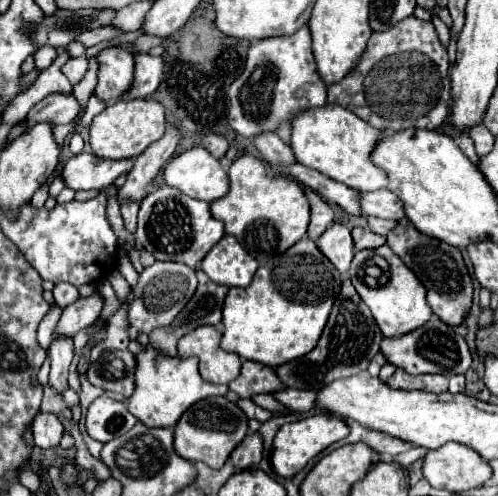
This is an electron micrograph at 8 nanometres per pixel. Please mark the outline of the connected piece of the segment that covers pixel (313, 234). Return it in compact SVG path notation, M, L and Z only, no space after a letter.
M305 188L305 196L307 196L309 204L311 204L311 222L309 222L307 236L315 242L333 224L333 210L311 188Z

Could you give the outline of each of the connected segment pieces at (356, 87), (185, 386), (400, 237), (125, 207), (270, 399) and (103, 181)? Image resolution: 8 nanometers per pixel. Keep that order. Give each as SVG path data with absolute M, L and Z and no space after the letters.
M409 16L385 32L373 32L367 48L349 76L327 88L327 102L339 104L375 128L403 132L407 128L435 130L449 114L449 58L431 22Z
M137 340L129 342L129 350L135 356L135 392L129 398L129 412L147 426L153 428L173 428L181 414L195 402L207 396L225 396L229 392L227 385L213 385L199 376L195 360L181 356L163 356L155 352L151 344L143 346Z
M407 218L397 222L397 226L387 234L387 246L423 282L423 286L427 288L427 304L431 306L431 310L449 326L461 324L471 308L473 284L471 284L469 274L467 274L467 268L465 268L465 262L463 262L459 248L417 232L415 226Z
M127 200L120 204L120 211L125 221L125 227L132 234L137 228L137 216L139 211L139 203L136 201Z
M259 394L259 396L253 396L251 398L253 402L257 402L261 408L267 408L267 410L271 410L273 414L277 412L277 414L283 414L283 410L287 410L275 396L271 396L271 394L267 394L267 396L263 396L263 394Z
M77 154L63 166L63 180L73 190L103 190L133 168L133 158L103 160L95 154Z

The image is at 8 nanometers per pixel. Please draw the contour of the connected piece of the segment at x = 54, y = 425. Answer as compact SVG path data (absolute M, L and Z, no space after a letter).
M39 414L33 420L35 446L39 446L43 450L59 446L61 436L63 436L63 424L55 414Z

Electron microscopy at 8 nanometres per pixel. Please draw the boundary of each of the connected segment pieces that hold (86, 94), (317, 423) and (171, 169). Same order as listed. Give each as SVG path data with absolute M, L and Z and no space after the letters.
M91 56L91 60L88 61L88 70L81 82L73 87L73 94L77 98L79 104L81 104L81 110L74 119L79 123L85 113L85 108L90 96L93 94L95 86L97 84L97 72L99 68L99 62L97 62L97 56Z
M315 414L299 422L291 422L279 428L279 432L273 438L273 454L271 454L271 464L275 474L283 478L295 476L309 460L313 460L321 450L331 446L337 440L343 440L349 434L349 426L343 418L333 416L333 414Z
M203 146L191 148L191 150L175 156L165 166L163 180L165 180L165 184L175 186L183 194L187 194L191 198L197 198L197 200L205 200L205 202L219 200L229 192L229 176L227 176L227 172L221 168L221 162L217 158L213 158Z

